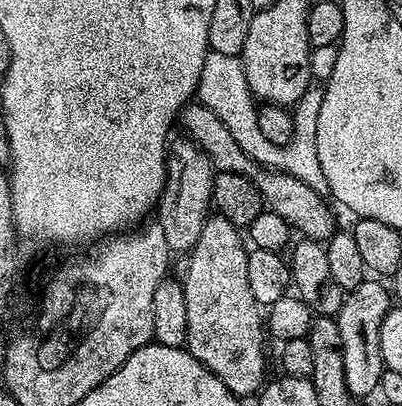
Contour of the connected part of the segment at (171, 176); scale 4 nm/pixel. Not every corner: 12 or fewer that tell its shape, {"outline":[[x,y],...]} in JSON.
{"outline":[[189,138],[171,147],[156,223],[188,254],[212,215],[216,175]]}

